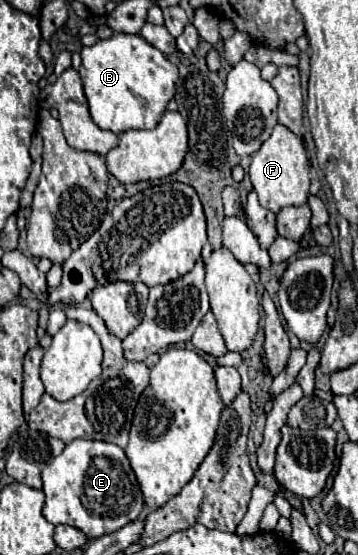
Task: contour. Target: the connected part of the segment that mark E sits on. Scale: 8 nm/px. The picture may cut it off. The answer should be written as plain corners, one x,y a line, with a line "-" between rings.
70,441
64,451
46,465
42,481
46,493
46,505
42,509
44,517
52,525
72,525
88,539
118,531
136,521
144,509
144,495
126,453
118,445
106,441

